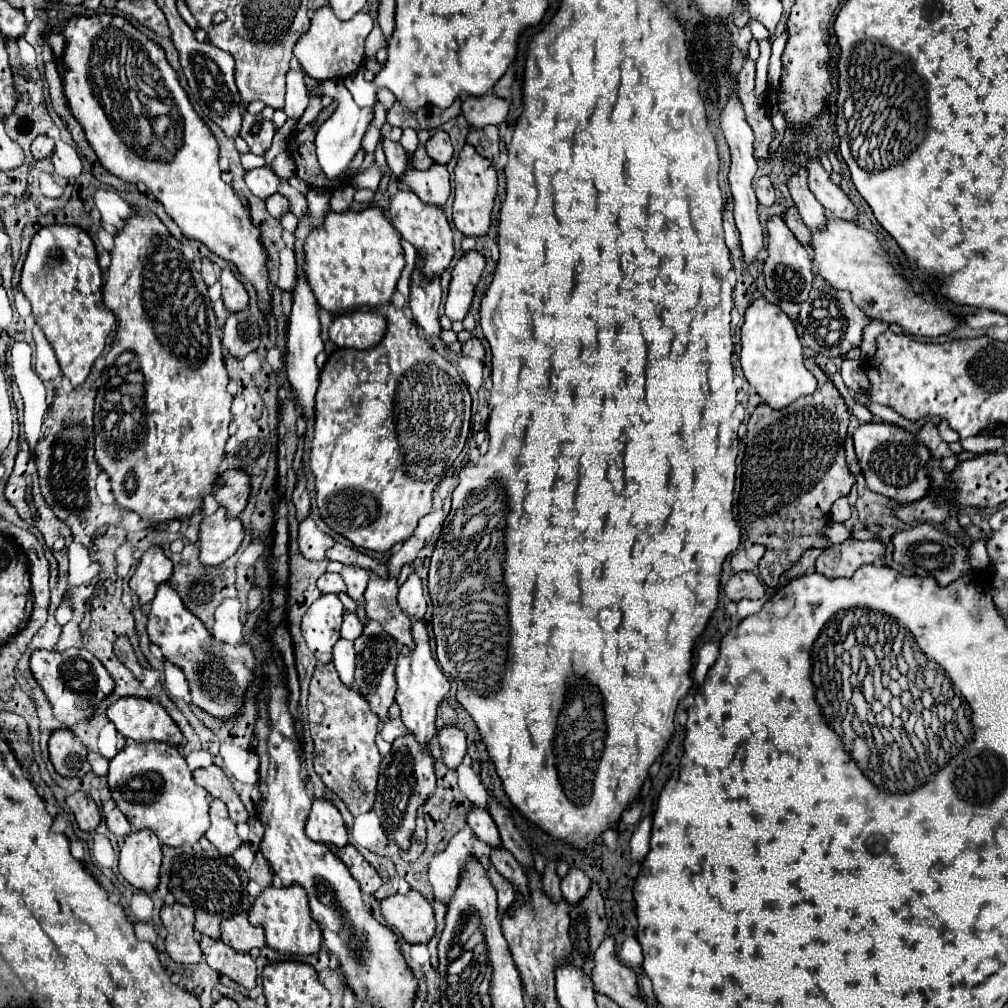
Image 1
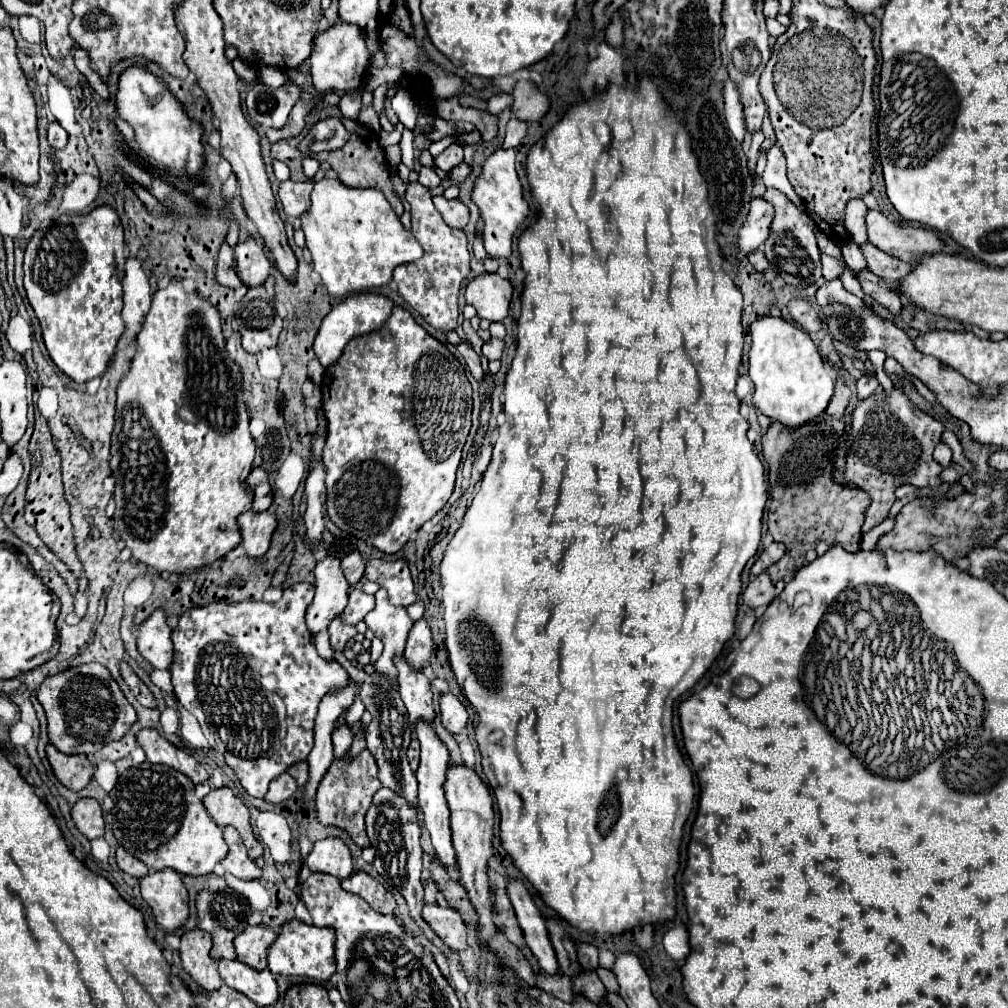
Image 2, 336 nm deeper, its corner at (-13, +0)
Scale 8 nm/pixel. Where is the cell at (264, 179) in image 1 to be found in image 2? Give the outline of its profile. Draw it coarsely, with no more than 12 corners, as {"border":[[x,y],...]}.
{"border":[[319,169],[313,181],[287,180],[279,188],[283,210],[299,218],[309,208],[314,185],[325,177]]}

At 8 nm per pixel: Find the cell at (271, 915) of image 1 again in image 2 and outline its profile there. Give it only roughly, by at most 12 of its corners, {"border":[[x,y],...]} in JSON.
{"border":[[291,920],[269,948],[269,970],[329,982],[335,932]]}

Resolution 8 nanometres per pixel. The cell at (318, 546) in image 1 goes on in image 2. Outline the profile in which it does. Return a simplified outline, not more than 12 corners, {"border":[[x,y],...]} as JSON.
{"border":[[351,552],[341,560],[349,586],[353,588],[365,572],[359,552]]}

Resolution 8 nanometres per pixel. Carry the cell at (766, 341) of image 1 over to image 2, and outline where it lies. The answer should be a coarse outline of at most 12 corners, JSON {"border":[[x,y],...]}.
{"border":[[783,318],[751,324],[755,408],[793,430],[829,406],[835,374]]}

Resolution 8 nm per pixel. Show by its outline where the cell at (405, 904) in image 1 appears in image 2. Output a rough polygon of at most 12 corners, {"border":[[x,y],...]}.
{"border":[[425,904],[423,920],[451,948],[467,948],[459,912]]}

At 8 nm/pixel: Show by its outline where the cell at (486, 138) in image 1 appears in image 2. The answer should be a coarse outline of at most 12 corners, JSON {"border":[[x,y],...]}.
{"border":[[511,118],[503,148],[517,148],[527,134],[523,120]]}

